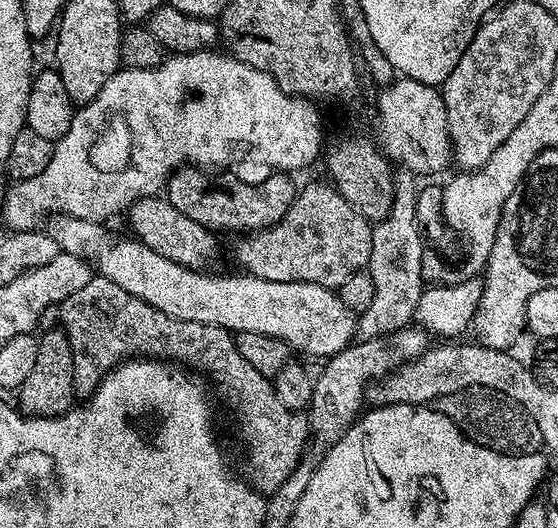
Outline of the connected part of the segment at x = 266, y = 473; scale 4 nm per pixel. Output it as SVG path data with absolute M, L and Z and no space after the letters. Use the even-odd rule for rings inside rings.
M94 276L85 286L78 288L74 296L61 302L58 313L61 322L59 325L70 340L74 356L77 395L91 396L102 379L125 360L163 360L193 371L201 370L216 385L217 392L224 397L225 404L237 418L236 426L240 429L240 438L248 453L247 481L267 496L273 494L288 479L288 470L285 468L296 465L297 452L303 451L306 445L305 423L301 419L299 422L295 413L288 413L286 404L277 399L273 379L258 372L258 368L254 368L254 364L250 364L250 360L242 356L242 352L238 352L236 339L229 331L221 326L168 318L141 298L130 296L130 292L118 288L118 284L114 284L109 278L99 276ZM271 408L280 413L276 418L280 428L264 420L271 416ZM279 430L285 434L285 444L293 446L296 454L292 450L280 454Z

